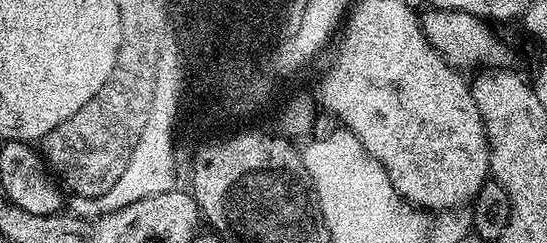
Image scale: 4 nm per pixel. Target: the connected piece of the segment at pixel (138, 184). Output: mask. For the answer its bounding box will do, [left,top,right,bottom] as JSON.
[68,43,188,219]

